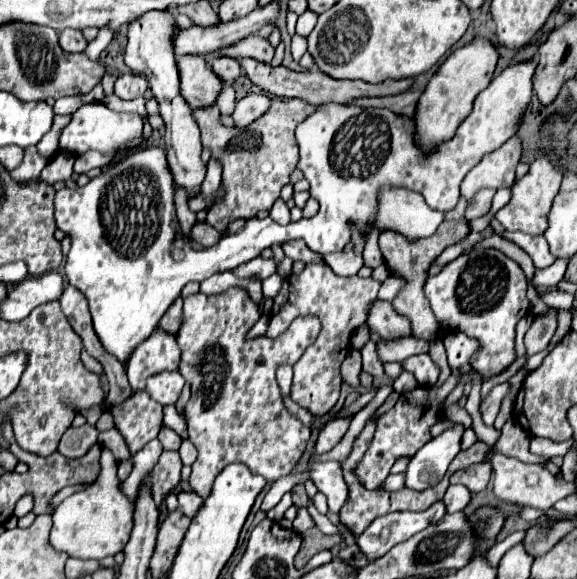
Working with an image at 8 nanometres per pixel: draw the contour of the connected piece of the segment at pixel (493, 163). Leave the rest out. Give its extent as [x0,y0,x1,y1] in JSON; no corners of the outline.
[462,138,520,202]

